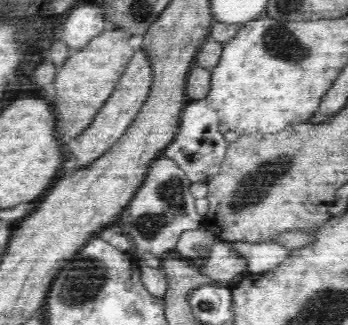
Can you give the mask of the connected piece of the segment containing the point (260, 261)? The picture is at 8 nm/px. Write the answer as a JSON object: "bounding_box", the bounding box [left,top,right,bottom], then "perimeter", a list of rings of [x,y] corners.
{"bounding_box":[228,240,290,273],"perimeter":[[[228,240],[230,247],[246,257],[248,273],[263,273],[276,268],[290,254],[290,251],[276,242],[244,243],[240,240]]]}

